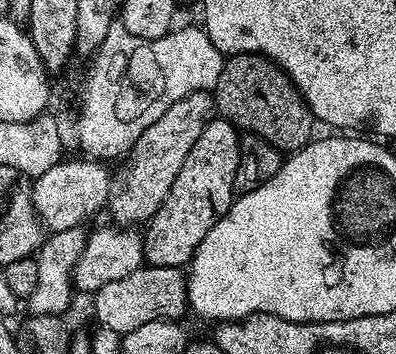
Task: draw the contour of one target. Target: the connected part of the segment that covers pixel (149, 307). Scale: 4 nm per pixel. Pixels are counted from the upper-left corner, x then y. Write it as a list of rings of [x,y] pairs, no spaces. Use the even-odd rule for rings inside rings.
[[[143,265],[137,267],[132,273],[128,273],[128,277],[120,277],[120,281],[108,281],[107,283],[102,283],[99,286],[99,291],[94,295],[94,315],[98,318],[96,321],[98,327],[106,327],[110,331],[114,331],[119,337],[127,335],[129,331],[141,331],[147,325],[157,324],[159,321],[174,321],[178,314],[183,310],[184,312],[188,307],[188,300],[186,298],[186,280],[187,276],[184,274],[183,268],[181,267],[151,267],[149,265]]]

